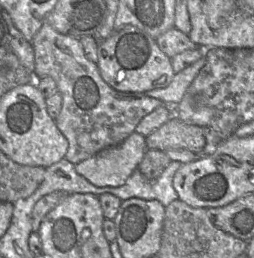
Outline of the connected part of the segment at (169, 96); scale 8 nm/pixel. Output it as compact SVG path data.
M203 56L183 71L176 73L173 80L167 87L153 89L143 92L143 94L148 97L158 99L167 106L176 106L180 103L188 87L191 85L204 65L205 57Z

